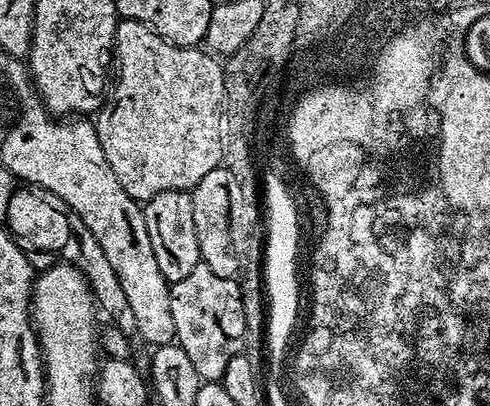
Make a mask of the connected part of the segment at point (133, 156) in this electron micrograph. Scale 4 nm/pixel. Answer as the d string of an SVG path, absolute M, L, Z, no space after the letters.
M120 19L115 26L113 56L117 61L117 68L119 64L119 81L116 84L114 81L113 84L115 101L111 104L111 116L100 115L98 117L100 120L96 119L94 126L97 138L101 142L101 150L105 150L105 158L109 158L109 166L113 166L113 174L117 174L117 182L121 182L121 186L125 186L125 194L129 194L129 198L140 202L149 201L165 190L185 192L195 188L197 182L201 182L201 178L205 178L205 174L209 174L209 170L220 167L223 163L221 152L221 100L226 94L225 82L223 81L223 64L210 51L204 50L202 47L182 48L164 40L145 22L124 19Z

